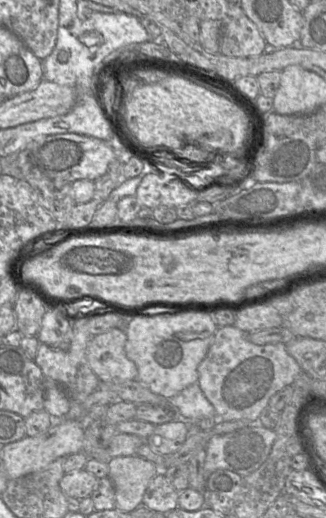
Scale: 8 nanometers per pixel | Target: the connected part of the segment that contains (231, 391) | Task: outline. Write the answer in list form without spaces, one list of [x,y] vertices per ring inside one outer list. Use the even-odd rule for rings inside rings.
[[[234,325],[217,327],[206,357],[198,366],[198,384],[214,406],[219,420],[248,420],[258,422],[270,398],[303,372],[298,362],[288,353],[286,344],[257,345]]]

